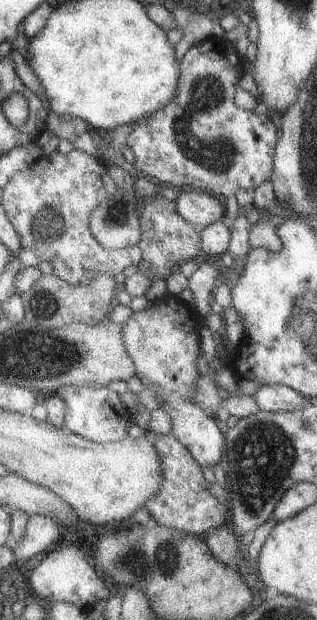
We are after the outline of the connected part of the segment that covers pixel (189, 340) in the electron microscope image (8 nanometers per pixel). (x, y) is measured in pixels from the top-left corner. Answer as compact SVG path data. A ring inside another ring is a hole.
M166 293L162 298L155 299L149 308L135 312L133 316L121 326L121 340L127 356L133 360L135 366L135 376L141 380L144 388L149 388L151 392L157 394L161 400L160 409L167 412L171 418L171 432L176 440L179 440L187 451L201 467L215 466L221 464L221 456L224 453L225 436L224 428L217 417L211 416L203 411L203 408L193 400L195 392L195 382L201 375L198 373L198 356L202 354L201 318L196 308L188 302L181 300L179 295Z

